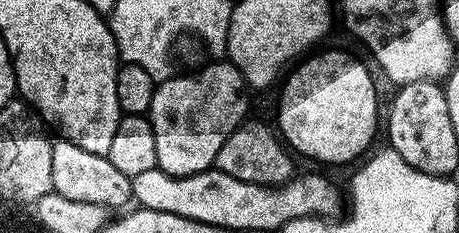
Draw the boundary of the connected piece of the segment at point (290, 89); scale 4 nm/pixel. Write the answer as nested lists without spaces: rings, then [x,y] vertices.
[[[321,52],[310,60],[304,60],[302,59],[302,64],[290,74],[289,81],[284,81],[283,84],[285,112],[281,112],[281,124],[285,124],[289,140],[293,140],[293,144],[297,144],[301,152],[313,152],[313,156],[321,156],[321,163],[329,160],[334,166],[349,164],[356,156],[364,157],[370,151],[369,143],[377,132],[376,86],[361,84],[365,80],[364,74],[357,72],[361,64],[345,52]]]

